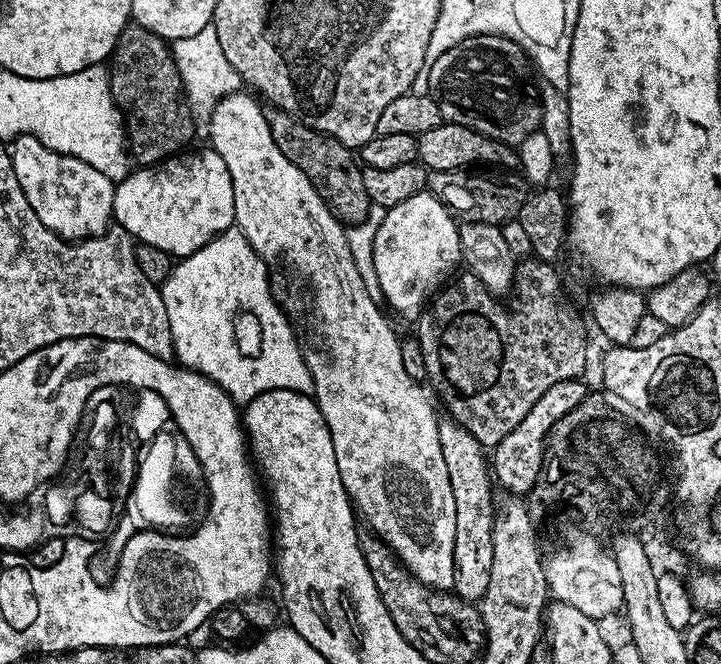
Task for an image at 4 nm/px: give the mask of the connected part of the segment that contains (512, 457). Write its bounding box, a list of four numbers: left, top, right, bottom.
[490,378,590,493]

